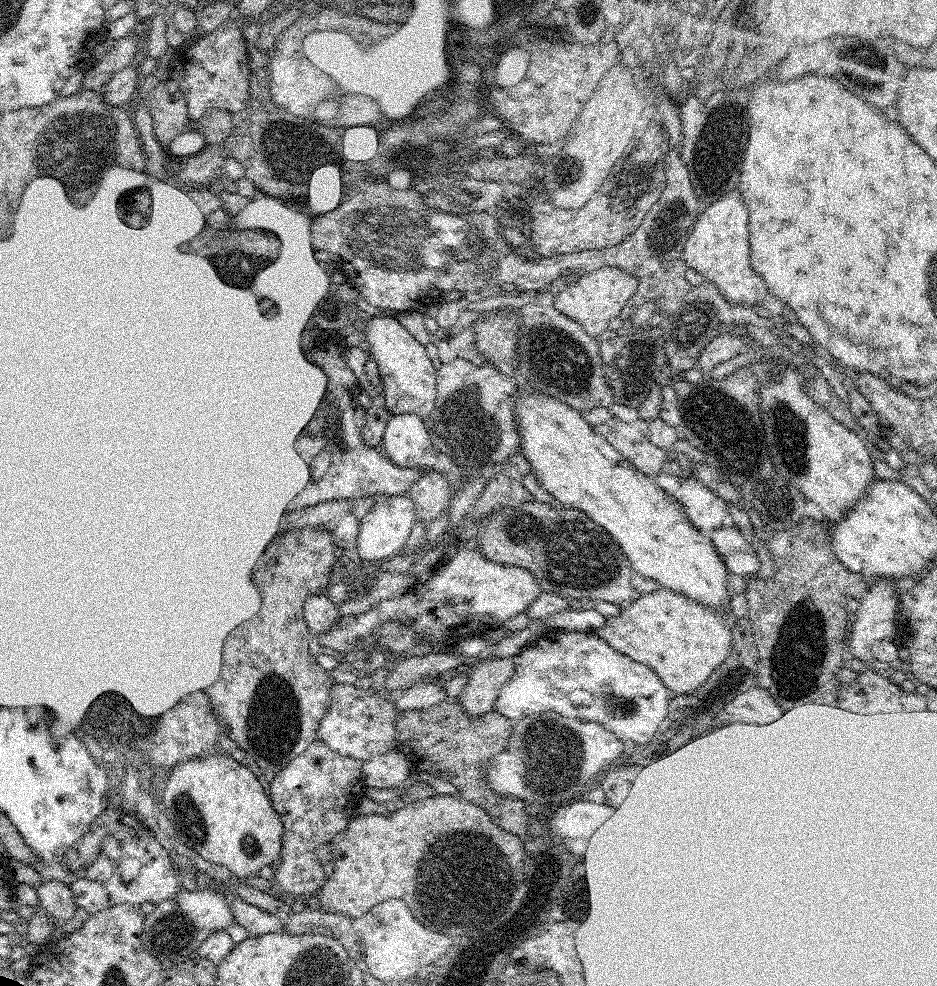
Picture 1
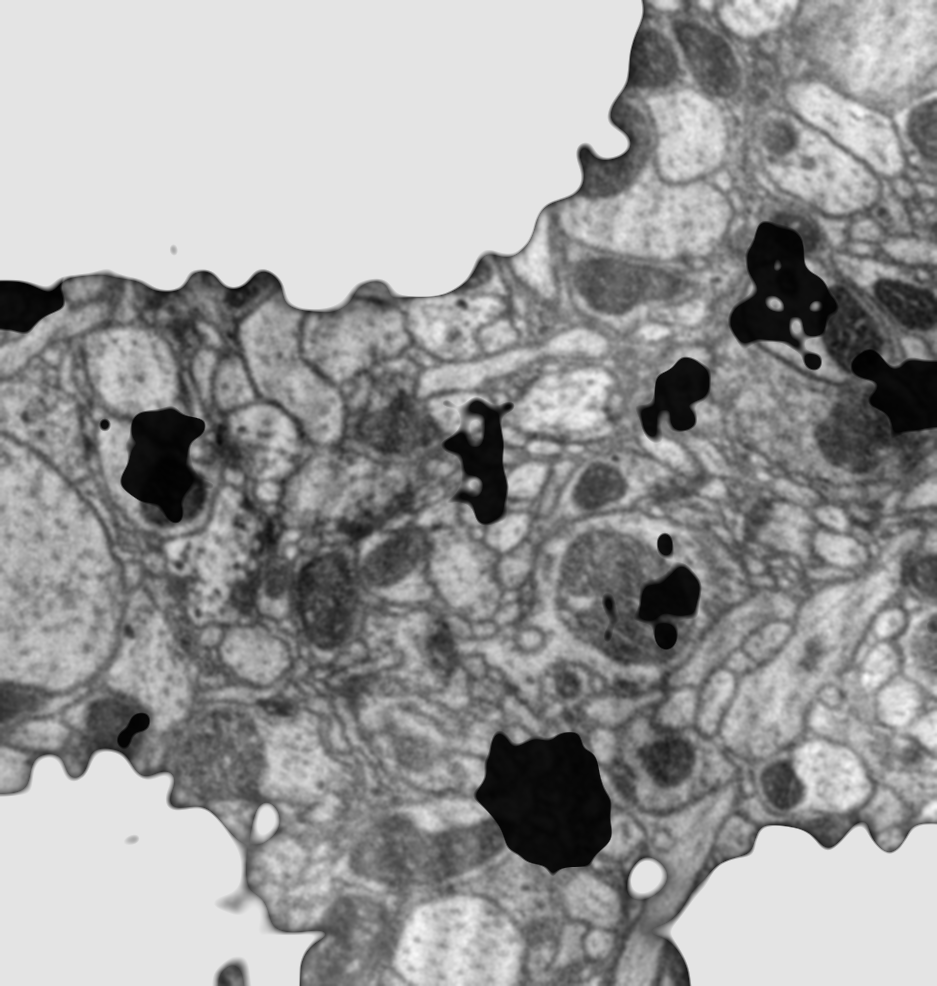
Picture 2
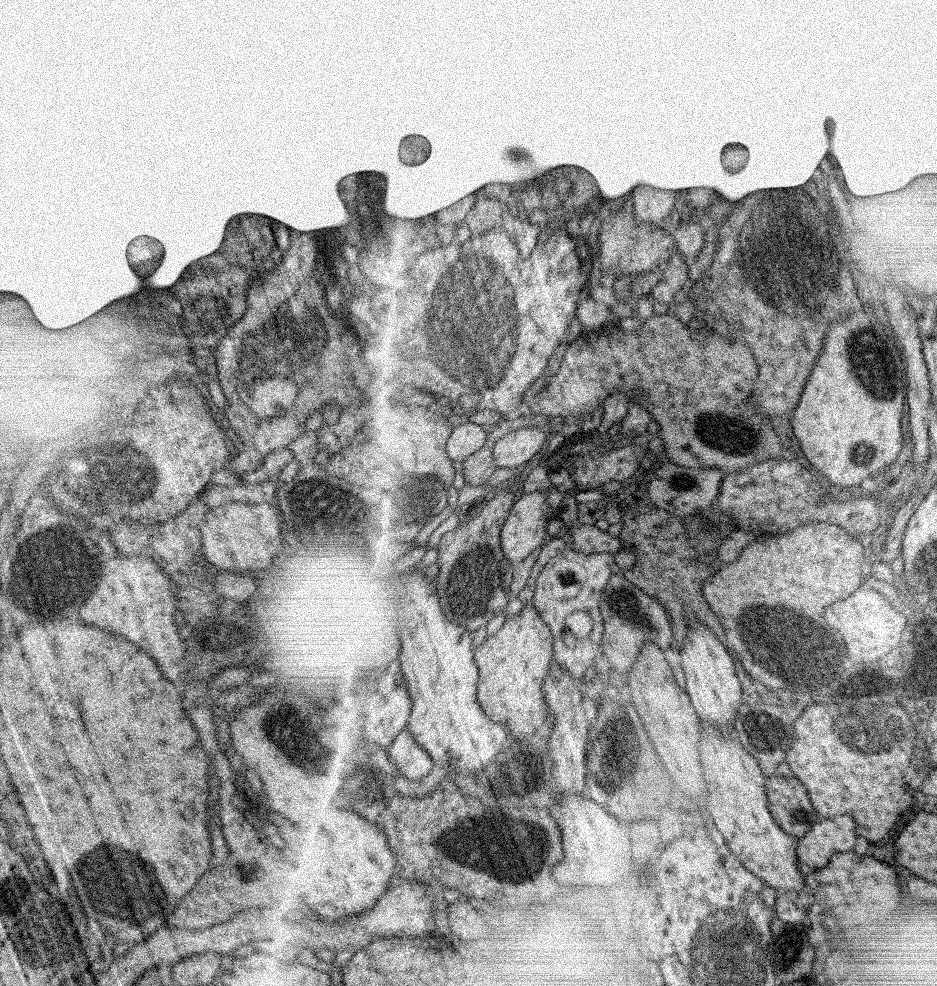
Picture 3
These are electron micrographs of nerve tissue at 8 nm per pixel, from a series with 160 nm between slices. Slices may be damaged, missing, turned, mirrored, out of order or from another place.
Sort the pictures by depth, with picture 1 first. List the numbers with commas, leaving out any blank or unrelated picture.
1, 3, 2

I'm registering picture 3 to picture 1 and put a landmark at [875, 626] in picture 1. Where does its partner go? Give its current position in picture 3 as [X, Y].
[440, 918]

